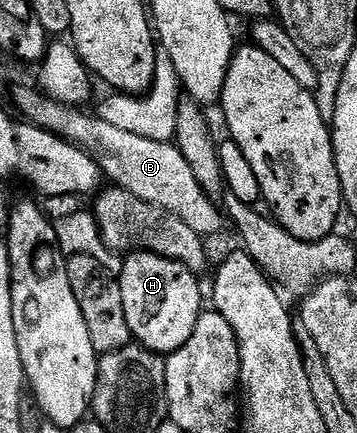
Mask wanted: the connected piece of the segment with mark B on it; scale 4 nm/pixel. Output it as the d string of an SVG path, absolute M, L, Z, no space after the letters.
M126 132L114 134L114 138L106 138L106 142L110 142L110 150L101 152L101 161L108 170L114 170L115 176L119 178L117 181L124 184L131 194L172 211L175 217L201 236L221 232L222 214L214 203L217 201L197 182L192 164L185 159L173 141L153 142Z

